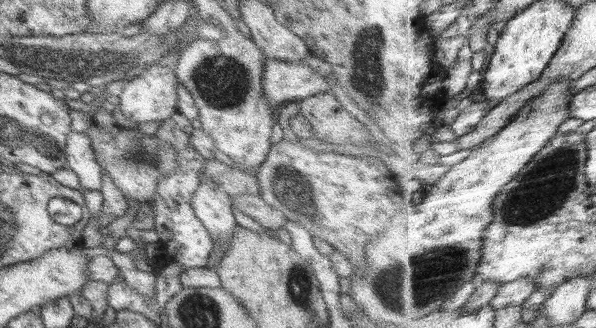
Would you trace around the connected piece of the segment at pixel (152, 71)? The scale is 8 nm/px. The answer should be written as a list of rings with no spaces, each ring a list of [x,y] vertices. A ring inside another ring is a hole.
[[[161,65],[148,66],[135,78],[124,81],[118,94],[117,108],[134,129],[149,122],[160,123],[176,113],[176,86],[178,82],[173,70]]]

